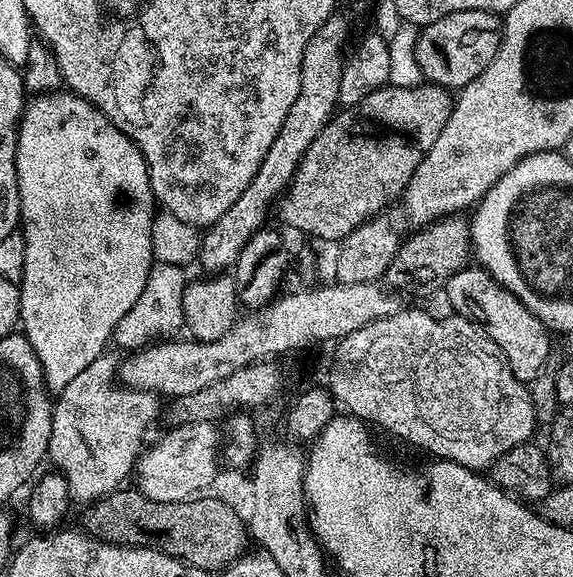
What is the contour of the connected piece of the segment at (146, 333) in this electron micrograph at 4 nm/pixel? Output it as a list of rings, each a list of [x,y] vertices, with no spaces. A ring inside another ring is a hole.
[[[155,263],[148,274],[148,282],[144,282],[144,290],[132,310],[116,322],[113,343],[119,349],[140,350],[159,338],[170,338],[175,335],[177,328],[183,327],[184,321],[184,290],[188,283],[188,276],[180,265]],[[122,347],[122,348],[121,348]]]

